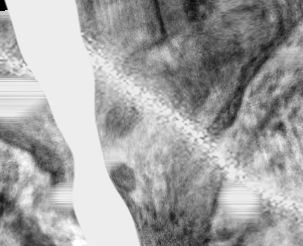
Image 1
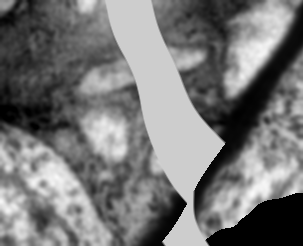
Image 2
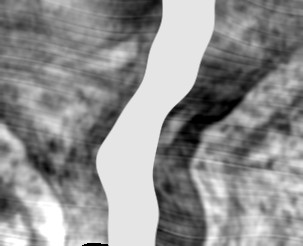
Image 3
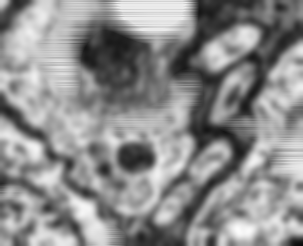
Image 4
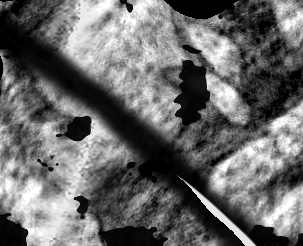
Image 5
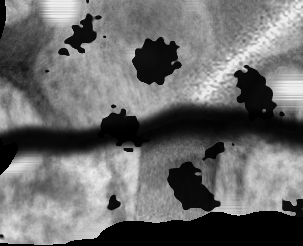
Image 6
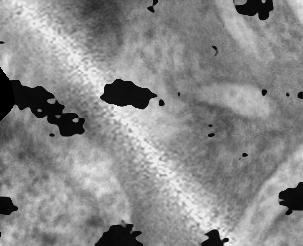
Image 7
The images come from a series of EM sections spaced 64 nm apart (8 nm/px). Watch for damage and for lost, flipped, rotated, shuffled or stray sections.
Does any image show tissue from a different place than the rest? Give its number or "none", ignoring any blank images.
none

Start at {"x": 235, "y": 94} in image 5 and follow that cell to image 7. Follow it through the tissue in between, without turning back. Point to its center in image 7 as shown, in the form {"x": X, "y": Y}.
{"x": 244, "y": 100}

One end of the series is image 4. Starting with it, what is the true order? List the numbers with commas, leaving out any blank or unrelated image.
4, 6, 1, 3, 2, 7, 5

